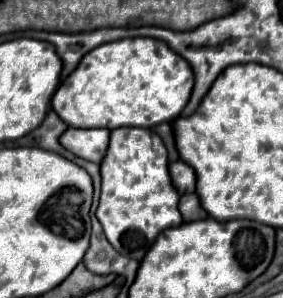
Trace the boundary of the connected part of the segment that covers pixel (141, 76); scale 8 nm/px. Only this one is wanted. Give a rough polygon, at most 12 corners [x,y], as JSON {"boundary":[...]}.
{"boundary":[[165,41],[89,51],[51,107],[71,127],[179,117],[193,69]]}

